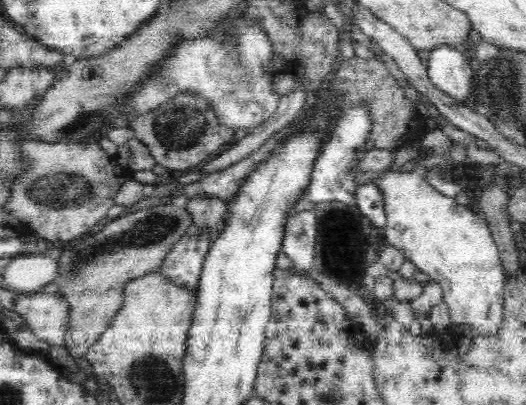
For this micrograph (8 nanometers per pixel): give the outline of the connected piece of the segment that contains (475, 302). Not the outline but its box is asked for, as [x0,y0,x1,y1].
[372,170,507,337]

